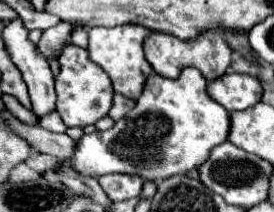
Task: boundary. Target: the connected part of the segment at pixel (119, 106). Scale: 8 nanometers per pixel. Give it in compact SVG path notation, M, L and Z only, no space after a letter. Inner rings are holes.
M116 94L116 96L114 96L114 104L112 104L108 116L116 122L116 120L120 120L126 112L130 112L130 110L134 108L134 104L136 104L134 100L130 100L130 98L122 96L122 94Z

